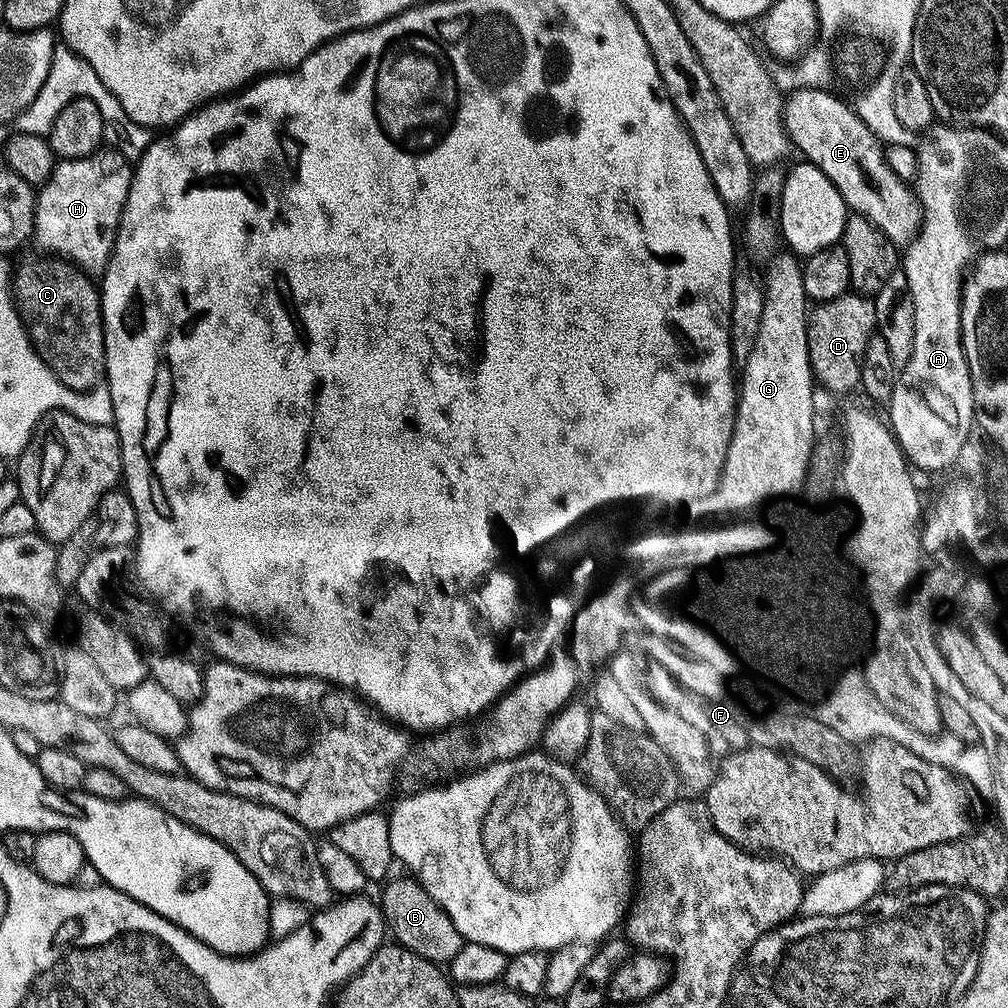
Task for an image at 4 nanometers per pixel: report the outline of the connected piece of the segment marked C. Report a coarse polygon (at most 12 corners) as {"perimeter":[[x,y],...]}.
{"perimeter":[[48,254],[12,291],[42,362],[70,390],[106,373],[101,289]]}

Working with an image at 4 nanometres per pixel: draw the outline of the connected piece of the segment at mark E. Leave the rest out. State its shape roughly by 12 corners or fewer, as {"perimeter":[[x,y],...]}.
{"perimeter":[[810,87],[789,141],[849,211],[911,243],[919,200],[850,104]]}

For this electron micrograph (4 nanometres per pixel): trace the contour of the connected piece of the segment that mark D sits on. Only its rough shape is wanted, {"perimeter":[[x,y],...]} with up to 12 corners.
{"perimeter":[[845,294],[808,317],[812,374],[832,392],[860,382],[876,306]]}

